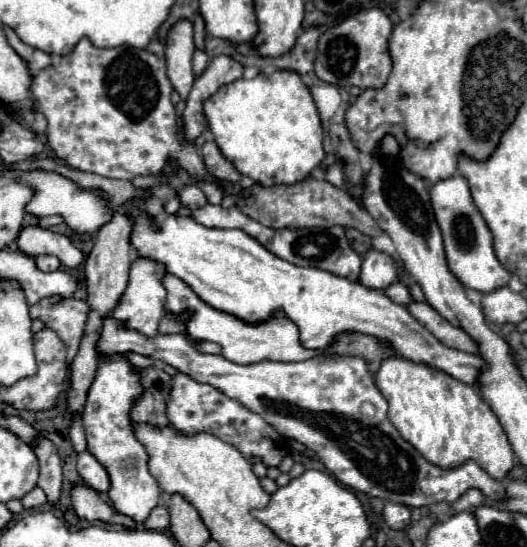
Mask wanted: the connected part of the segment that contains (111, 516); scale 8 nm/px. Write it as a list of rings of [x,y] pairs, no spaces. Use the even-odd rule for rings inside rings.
[[[75,485],[71,489],[71,501],[73,501],[73,509],[81,519],[87,521],[105,521],[105,523],[119,523],[123,527],[133,529],[135,521],[117,513],[113,507],[109,507],[99,495],[97,491],[93,491],[87,485]]]

